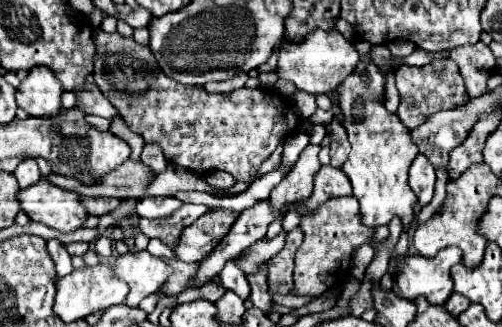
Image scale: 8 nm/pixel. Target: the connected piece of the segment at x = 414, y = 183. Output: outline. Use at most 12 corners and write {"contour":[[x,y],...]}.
{"contour":[[423,153],[413,159],[409,183],[419,205],[431,201],[435,167]]}

